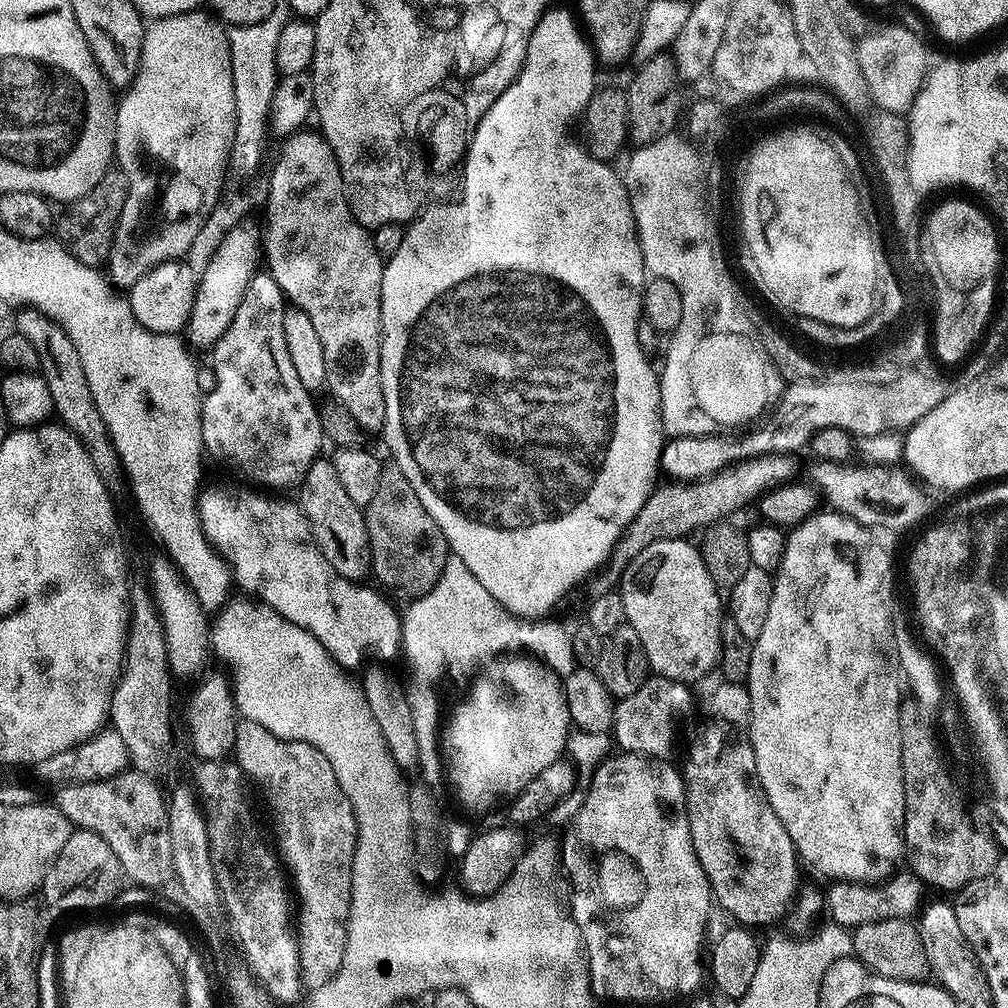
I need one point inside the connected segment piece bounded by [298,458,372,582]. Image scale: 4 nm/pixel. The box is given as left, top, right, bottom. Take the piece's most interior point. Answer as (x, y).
(338, 525)

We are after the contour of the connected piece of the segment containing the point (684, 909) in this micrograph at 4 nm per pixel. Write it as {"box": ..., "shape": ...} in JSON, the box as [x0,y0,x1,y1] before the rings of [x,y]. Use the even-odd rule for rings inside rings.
{"box":[562,752,714,1004],"shape":[[[626,752],[626,753],[623,753],[623,754],[612,754],[612,755],[609,755],[609,756],[608,756],[608,757],[607,757],[607,758],[605,758],[605,759],[604,759],[604,760],[603,760],[603,761],[601,761],[601,763],[600,763],[600,764],[599,764],[599,765],[597,765],[597,767],[596,767],[596,770],[595,770],[595,772],[593,772],[593,773],[592,773],[592,775],[591,775],[591,777],[590,777],[590,783],[592,783],[592,785],[590,785],[590,786],[589,786],[589,788],[586,788],[586,803],[585,803],[585,804],[584,804],[584,805],[582,805],[582,806],[581,806],[581,807],[580,807],[580,808],[579,808],[579,810],[577,810],[577,812],[576,812],[576,814],[575,814],[575,816],[573,816],[573,817],[572,817],[572,819],[571,819],[571,821],[570,821],[570,827],[569,827],[569,828],[568,828],[568,829],[567,829],[567,831],[568,831],[568,830],[569,830],[569,832],[568,832],[568,833],[566,833],[566,834],[565,834],[565,836],[562,836],[562,872],[563,872],[563,875],[564,875],[564,876],[565,876],[565,877],[566,877],[566,880],[567,880],[567,883],[568,883],[568,880],[569,880],[569,882],[570,882],[570,883],[572,883],[572,900],[571,900],[571,896],[570,896],[570,911],[571,911],[571,913],[572,913],[572,921],[573,921],[573,922],[574,922],[574,923],[575,923],[575,924],[576,924],[576,925],[577,925],[577,926],[578,926],[578,930],[579,930],[579,931],[580,931],[580,933],[581,933],[581,934],[582,934],[582,942],[583,942],[583,943],[584,943],[584,950],[585,950],[585,952],[587,952],[587,953],[588,953],[588,976],[589,976],[589,977],[590,977],[590,978],[591,978],[591,980],[592,980],[592,994],[593,994],[593,997],[596,997],[596,998],[599,998],[599,999],[600,999],[600,996],[601,996],[601,998],[602,998],[602,999],[604,999],[604,1000],[617,1000],[617,1002],[618,1002],[618,1003],[620,1003],[620,1004],[660,1004],[660,1003],[662,1003],[662,1002],[663,1002],[663,1000],[676,1000],[676,999],[678,999],[678,998],[679,998],[679,996],[688,996],[688,995],[689,995],[689,996],[688,996],[688,997],[691,997],[691,996],[692,996],[692,995],[693,995],[693,994],[696,994],[696,993],[692,993],[692,994],[691,994],[691,992],[696,992],[696,991],[698,991],[698,990],[699,990],[699,988],[700,988],[700,983],[702,983],[702,982],[703,982],[703,980],[706,980],[706,964],[705,964],[705,961],[704,961],[704,960],[703,960],[703,959],[702,959],[702,957],[703,957],[703,956],[704,956],[704,955],[705,955],[705,952],[706,952],[706,940],[705,940],[705,944],[704,944],[704,931],[706,931],[706,930],[707,930],[707,928],[708,928],[708,915],[710,915],[710,914],[711,914],[711,912],[712,912],[712,908],[713,908],[713,909],[714,909],[714,897],[713,897],[713,894],[712,894],[712,887],[711,887],[711,886],[710,886],[710,882],[709,882],[709,881],[708,881],[708,878],[707,878],[707,876],[706,876],[706,874],[705,874],[705,873],[704,873],[704,870],[703,870],[703,868],[702,868],[702,866],[701,866],[701,865],[700,865],[700,862],[699,862],[699,860],[698,860],[698,858],[697,858],[697,857],[696,857],[696,851],[695,851],[695,850],[694,850],[694,846],[693,846],[693,845],[692,845],[692,839],[691,839],[691,838],[690,838],[690,822],[689,822],[689,821],[688,821],[688,789],[687,789],[687,787],[686,787],[686,785],[685,785],[685,783],[684,783],[684,777],[683,777],[683,775],[682,775],[682,772],[681,772],[681,769],[680,769],[680,768],[679,768],[679,767],[677,767],[677,768],[675,768],[675,766],[674,766],[674,765],[672,765],[672,764],[668,764],[668,763],[672,763],[672,762],[669,762],[669,761],[668,761],[668,760],[667,760],[667,759],[664,759],[664,758],[657,758],[657,757],[654,757],[654,756],[642,756],[642,755],[640,755],[640,753],[639,753],[639,752]]]}

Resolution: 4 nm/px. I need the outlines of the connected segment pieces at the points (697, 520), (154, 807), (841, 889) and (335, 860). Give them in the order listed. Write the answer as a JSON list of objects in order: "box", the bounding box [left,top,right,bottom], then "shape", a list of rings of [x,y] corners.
[{"box":[606,453,796,574],"shape":[[[772,453],[724,468],[704,480],[659,485],[648,496],[648,500],[632,519],[630,526],[626,526],[626,530],[620,535],[606,568],[613,574],[619,574],[628,565],[628,561],[633,560],[646,546],[658,540],[683,539],[692,534],[690,532],[693,528],[700,530],[711,523],[731,517],[728,515],[748,503],[755,503],[765,492],[791,481],[796,470],[795,460],[793,455],[787,453]]]},{"box":[54,770,173,881],"shape":[[[125,770],[114,778],[95,780],[85,784],[66,784],[57,787],[54,805],[62,815],[76,828],[85,828],[104,839],[114,850],[120,863],[121,873],[129,881],[135,876],[164,876],[169,881],[173,879],[172,847],[170,846],[170,826],[168,825],[168,801],[166,792],[155,784],[151,775]]]},{"box":[826,871,926,930],"shape":[[[897,871],[886,880],[875,884],[863,884],[857,880],[838,880],[826,888],[826,912],[841,928],[854,930],[866,922],[875,920],[907,920],[921,911],[920,899],[926,893],[925,885],[911,871]]]},{"box":[234,718,358,989],"shape":[[[240,718],[236,721],[234,759],[244,771],[245,777],[260,787],[260,792],[272,811],[272,824],[276,827],[274,844],[278,849],[279,859],[294,885],[294,896],[298,901],[300,975],[304,978],[305,989],[321,988],[330,982],[330,978],[334,978],[334,974],[338,974],[342,966],[342,954],[346,954],[352,897],[352,867],[358,834],[354,806],[350,798],[346,798],[334,774],[334,766],[330,766],[326,754],[310,746],[310,742],[283,740],[270,734],[266,726]]]}]

